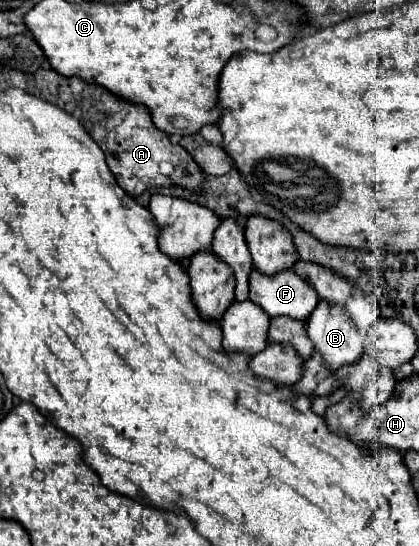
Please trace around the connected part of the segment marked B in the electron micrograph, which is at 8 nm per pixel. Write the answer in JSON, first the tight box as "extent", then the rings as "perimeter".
{"extent":[307,300,365,370],"perimeter":[[[319,300],[315,310],[311,312],[311,318],[307,320],[307,332],[315,344],[315,350],[323,356],[323,360],[327,362],[331,370],[337,370],[343,364],[357,362],[365,352],[365,336],[357,332],[357,326],[349,318],[347,310],[339,304],[329,304],[329,302]]]}

